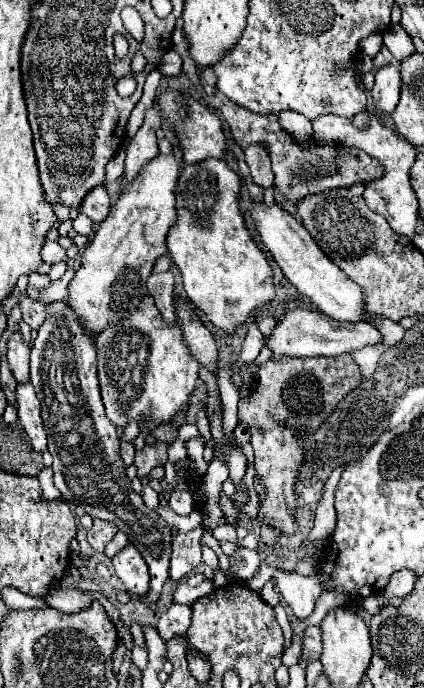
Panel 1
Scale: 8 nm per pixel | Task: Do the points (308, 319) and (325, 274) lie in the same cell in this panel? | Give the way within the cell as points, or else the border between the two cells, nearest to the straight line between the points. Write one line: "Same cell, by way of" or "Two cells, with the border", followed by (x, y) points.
Two cells, with the border (313, 307), (319, 309), (321, 312), (323, 312), (323, 314), (327, 314), (327, 316), (335, 318), (335, 320), (359, 323), (366, 319)

